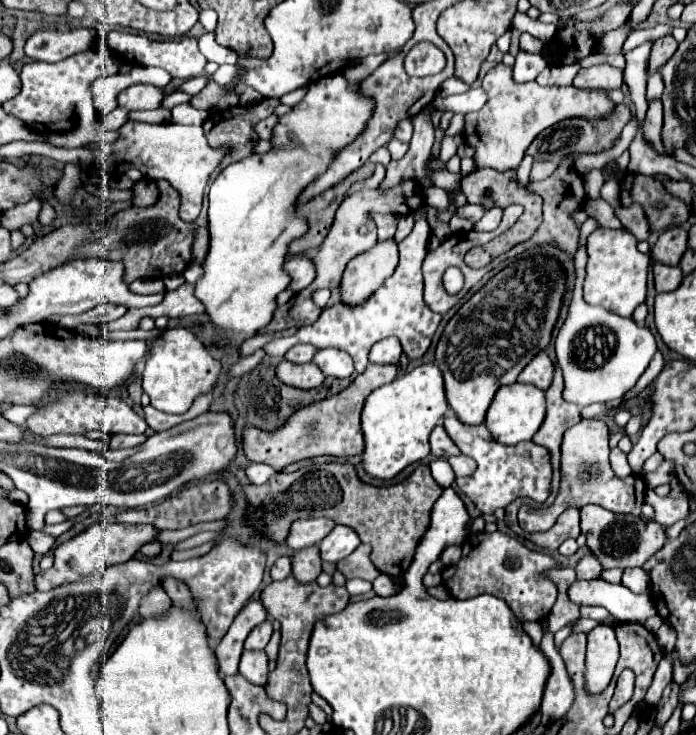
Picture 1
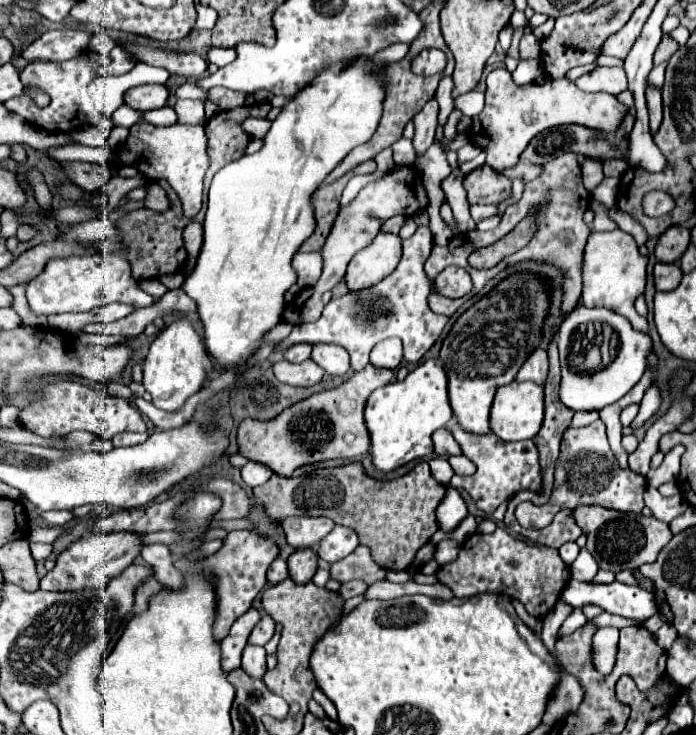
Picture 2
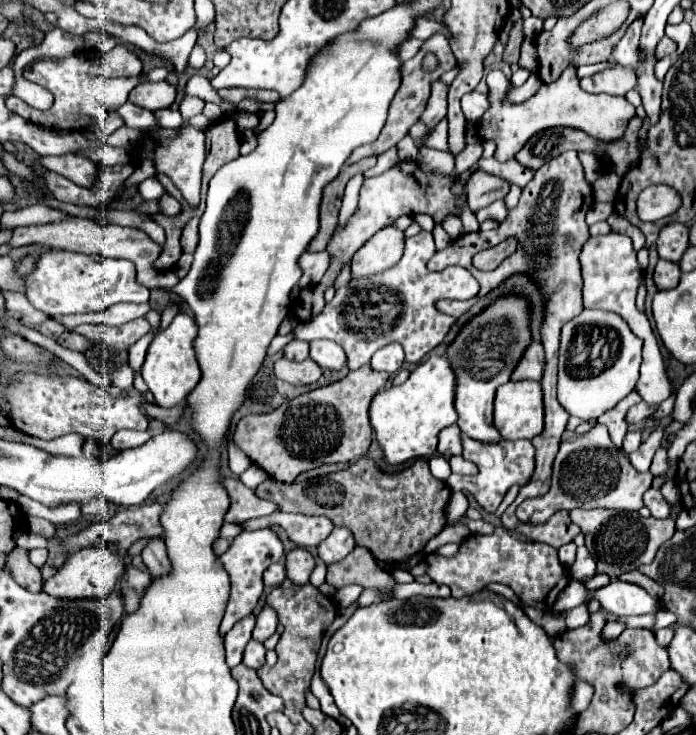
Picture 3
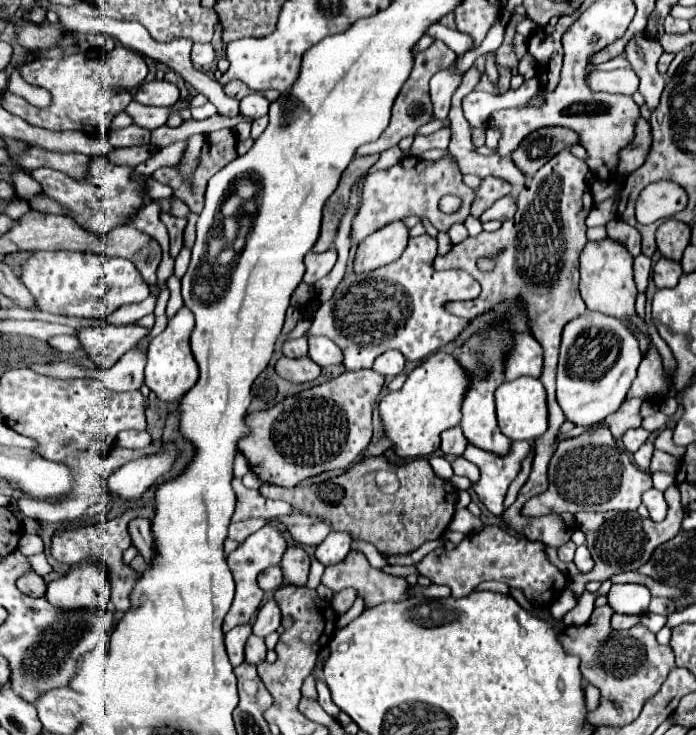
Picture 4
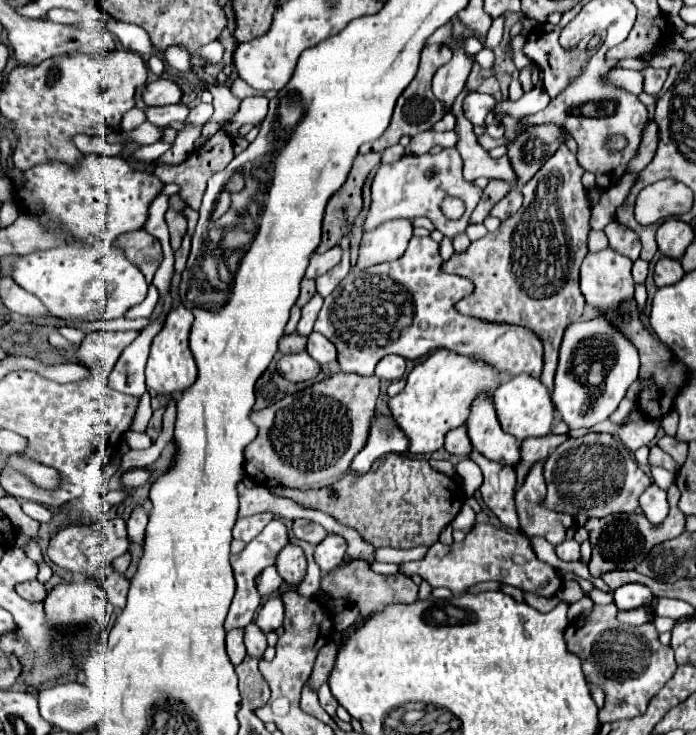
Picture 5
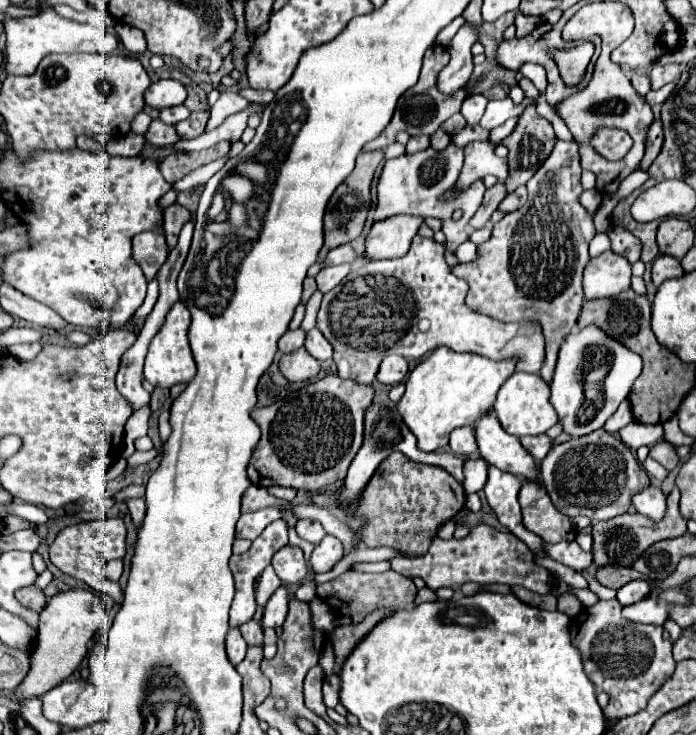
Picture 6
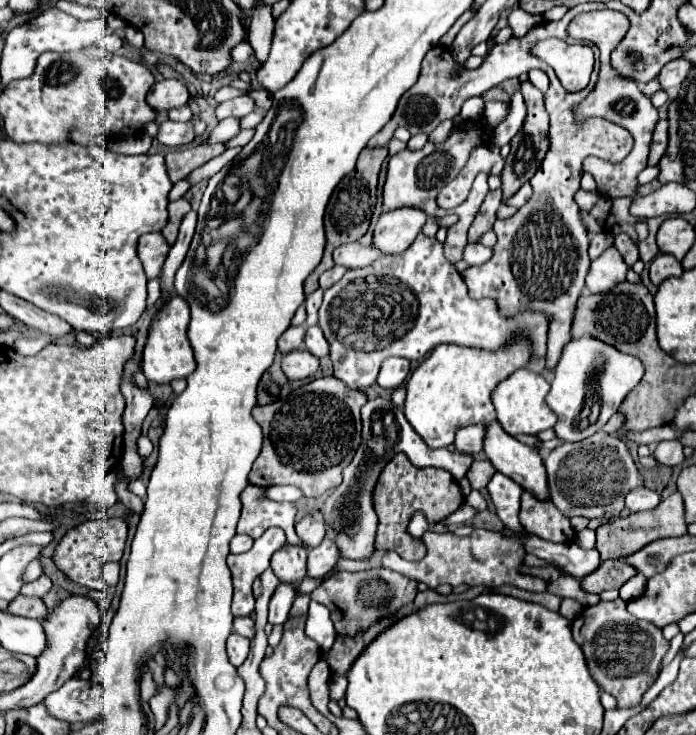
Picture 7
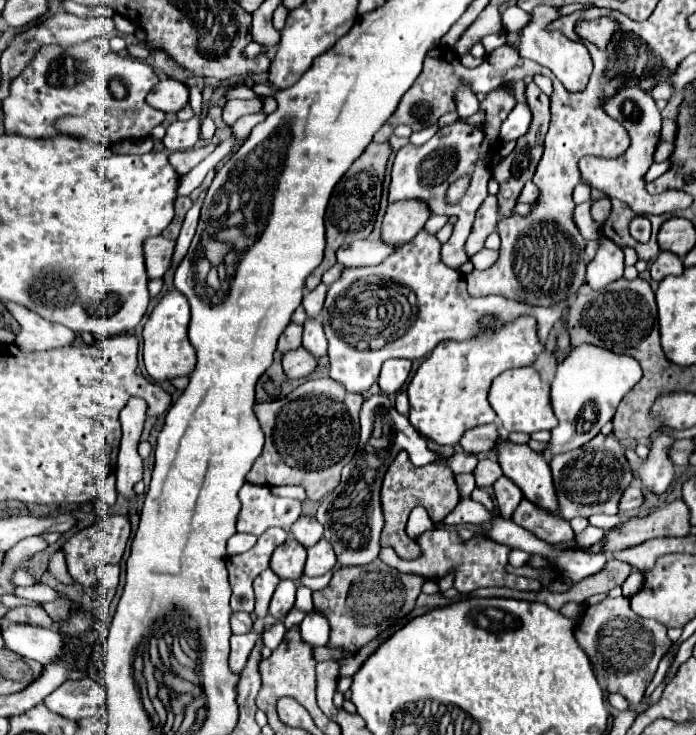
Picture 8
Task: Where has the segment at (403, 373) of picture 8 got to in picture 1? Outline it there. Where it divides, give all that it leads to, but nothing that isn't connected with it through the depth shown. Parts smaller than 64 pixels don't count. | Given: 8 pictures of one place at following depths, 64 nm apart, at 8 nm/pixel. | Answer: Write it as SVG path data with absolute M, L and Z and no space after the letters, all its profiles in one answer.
M384 338L376 342L370 350L370 362L374 364L398 364L402 346L398 338Z

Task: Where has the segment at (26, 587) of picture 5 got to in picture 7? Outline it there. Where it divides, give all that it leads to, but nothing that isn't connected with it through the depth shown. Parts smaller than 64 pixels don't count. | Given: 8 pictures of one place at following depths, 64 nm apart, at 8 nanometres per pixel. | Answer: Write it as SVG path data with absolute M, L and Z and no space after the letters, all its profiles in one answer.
M18 594L12 604L8 606L8 612L10 614L16 614L16 616L26 616L26 618L34 618L34 620L42 620L48 610L46 610L46 604L42 598L36 598L36 596L24 596L24 594Z

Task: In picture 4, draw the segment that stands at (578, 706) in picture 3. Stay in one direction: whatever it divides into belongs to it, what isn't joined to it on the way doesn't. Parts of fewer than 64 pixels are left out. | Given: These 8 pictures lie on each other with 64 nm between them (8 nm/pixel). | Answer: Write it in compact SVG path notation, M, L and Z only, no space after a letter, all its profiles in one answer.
M584 684L584 700L586 700L586 710L594 710L598 706L598 698L600 698L600 692L596 686L592 684Z

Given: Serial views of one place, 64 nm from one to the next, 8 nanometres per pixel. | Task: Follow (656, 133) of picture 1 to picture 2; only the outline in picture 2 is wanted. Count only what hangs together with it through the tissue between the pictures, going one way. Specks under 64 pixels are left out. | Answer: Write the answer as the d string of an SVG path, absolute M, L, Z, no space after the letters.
M650 88L646 90L646 100L648 100L648 114L650 114L650 134L656 134L662 122L662 96L660 90Z

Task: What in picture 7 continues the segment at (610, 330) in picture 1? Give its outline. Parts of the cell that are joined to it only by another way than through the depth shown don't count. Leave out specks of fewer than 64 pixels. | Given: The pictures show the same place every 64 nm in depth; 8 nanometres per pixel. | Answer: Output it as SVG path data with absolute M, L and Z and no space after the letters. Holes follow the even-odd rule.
M572 338L562 350L562 358L554 368L554 374L556 378L552 380L552 390L546 396L546 402L558 416L554 426L556 436L562 438L562 442L578 442L592 436L612 414L618 412L626 394L640 382L644 366L636 356L624 354L598 338ZM588 390L594 390L592 398L586 398Z

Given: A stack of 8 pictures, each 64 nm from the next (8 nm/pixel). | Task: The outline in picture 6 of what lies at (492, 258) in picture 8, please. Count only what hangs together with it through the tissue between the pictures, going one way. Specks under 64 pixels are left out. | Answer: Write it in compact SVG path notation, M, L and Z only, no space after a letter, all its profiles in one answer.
M470 240L462 242L462 244L456 248L456 258L458 258L460 262L470 262L470 260L474 260L474 258L476 258L476 244L470 242Z

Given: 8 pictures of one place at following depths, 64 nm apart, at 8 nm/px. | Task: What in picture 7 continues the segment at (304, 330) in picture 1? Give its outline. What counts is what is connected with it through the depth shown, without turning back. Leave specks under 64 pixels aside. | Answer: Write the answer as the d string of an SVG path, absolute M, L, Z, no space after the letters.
M418 234L412 246L398 256L382 256L366 268L348 270L340 282L324 292L324 300L318 312L318 324L330 344L330 358L334 362L334 376L344 384L366 390L376 382L380 364L390 356L402 356L408 360L424 358L438 344L456 344L478 350L500 350L514 338L526 338L532 346L532 360L546 356L546 332L548 320L540 312L524 312L514 318L502 318L494 300L472 300L468 288L456 268L444 258L444 248L436 238Z

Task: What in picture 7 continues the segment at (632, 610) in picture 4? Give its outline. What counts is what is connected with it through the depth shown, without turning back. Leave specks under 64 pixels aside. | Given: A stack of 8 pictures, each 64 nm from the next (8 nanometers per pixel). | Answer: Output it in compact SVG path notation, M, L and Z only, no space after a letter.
M636 574L634 578L630 578L622 588L620 588L620 598L624 602L630 602L634 596L644 594L644 586L646 586L646 578L642 574Z

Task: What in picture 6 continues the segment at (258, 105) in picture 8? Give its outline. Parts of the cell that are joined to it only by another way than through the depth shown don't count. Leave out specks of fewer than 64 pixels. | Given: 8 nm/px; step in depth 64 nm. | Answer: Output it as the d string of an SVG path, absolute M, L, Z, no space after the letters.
M222 90L220 98L216 100L216 104L212 106L212 116L206 124L206 130L214 130L218 128L230 114L236 114L240 110L244 110L248 106L248 100L244 100L236 90Z

